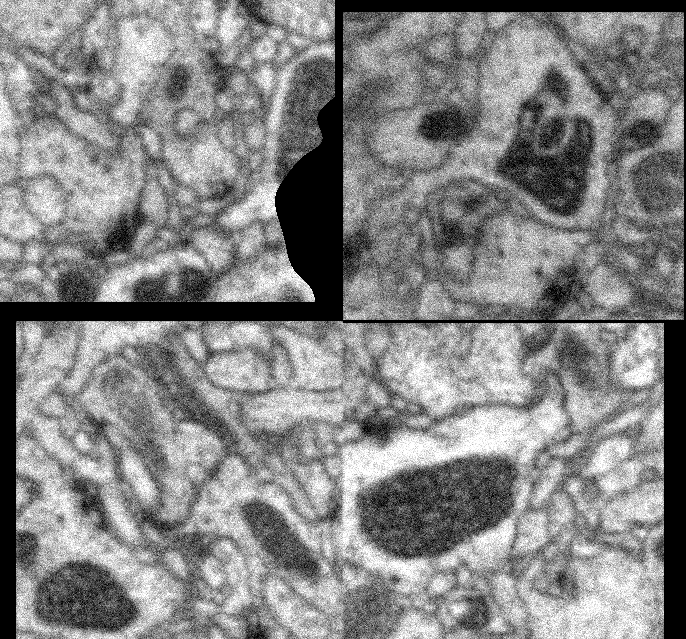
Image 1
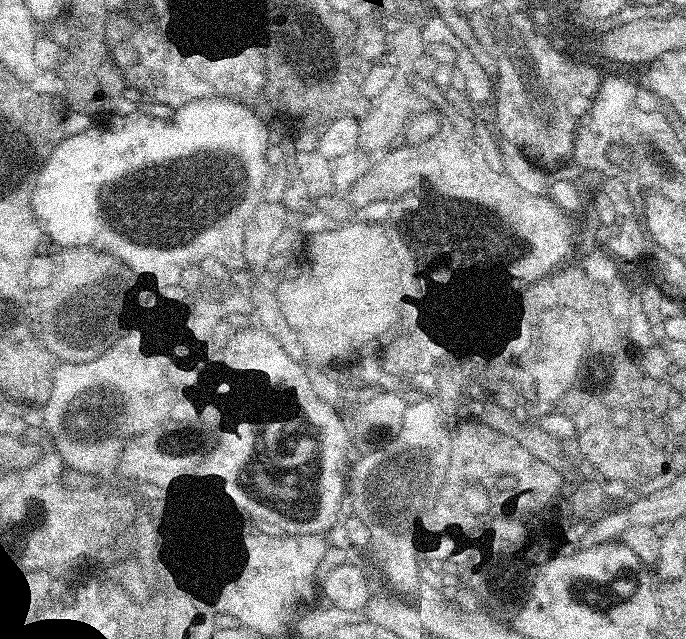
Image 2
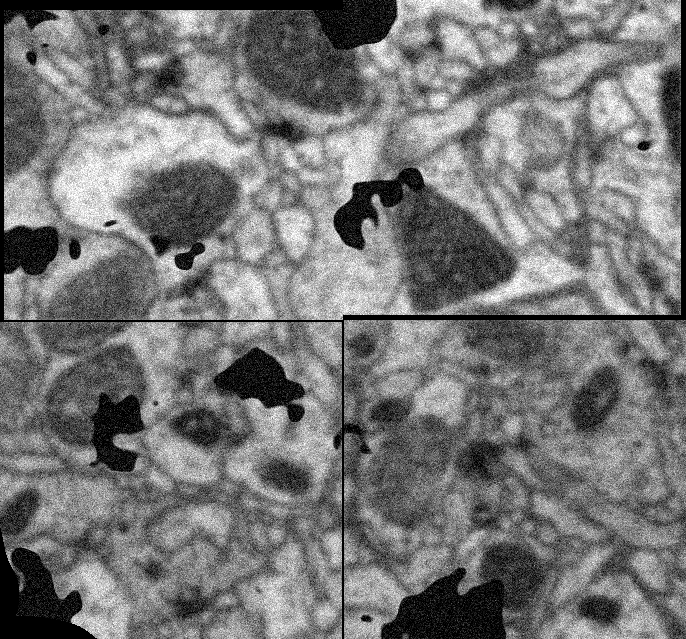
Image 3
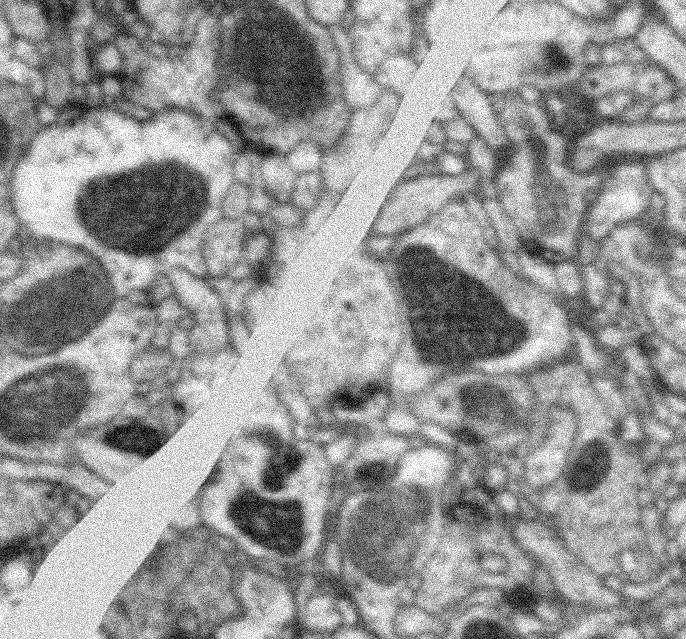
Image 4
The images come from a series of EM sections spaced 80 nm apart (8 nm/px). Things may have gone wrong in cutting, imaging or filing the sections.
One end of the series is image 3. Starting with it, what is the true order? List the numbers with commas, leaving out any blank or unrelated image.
3, 4, 2, 1

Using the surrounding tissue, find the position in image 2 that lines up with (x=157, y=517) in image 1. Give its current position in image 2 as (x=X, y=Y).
(x=542, y=152)

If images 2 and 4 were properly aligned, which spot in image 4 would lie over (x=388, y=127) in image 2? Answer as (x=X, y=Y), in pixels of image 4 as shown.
(x=363, y=145)

